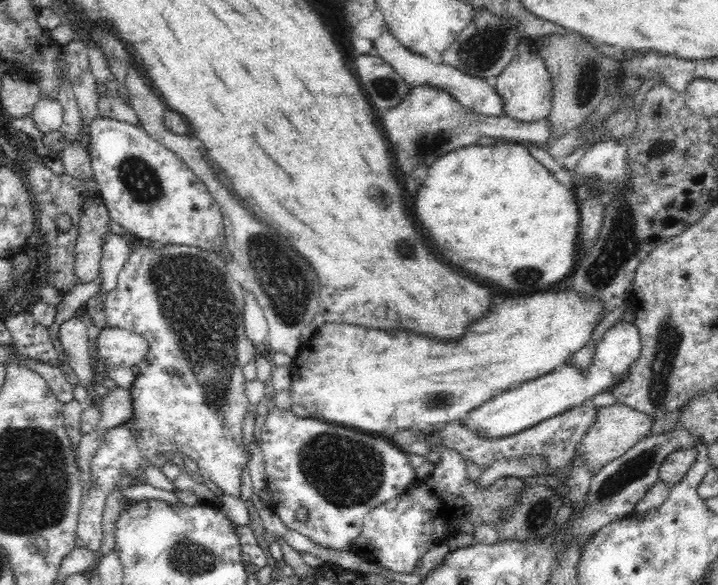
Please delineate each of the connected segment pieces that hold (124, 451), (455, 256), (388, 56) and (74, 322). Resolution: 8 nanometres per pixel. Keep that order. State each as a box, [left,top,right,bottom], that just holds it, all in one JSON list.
[[76,234,258,551],[414,141,580,296],[373,31,504,116],[57,316,98,388]]

